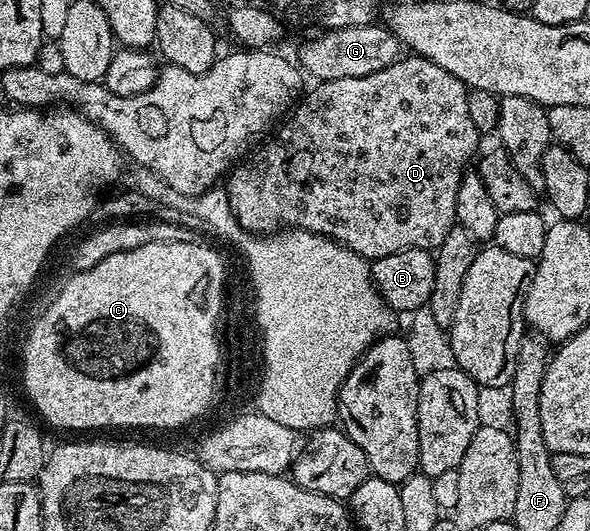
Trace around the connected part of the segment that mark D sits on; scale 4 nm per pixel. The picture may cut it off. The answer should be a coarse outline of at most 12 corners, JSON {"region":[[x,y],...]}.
{"region":[[407,55],[308,88],[226,178],[240,227],[438,249],[481,141]]}

